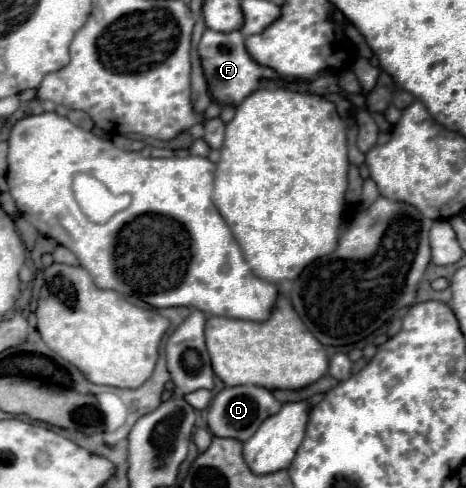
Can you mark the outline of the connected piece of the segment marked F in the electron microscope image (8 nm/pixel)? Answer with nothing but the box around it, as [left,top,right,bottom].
[198,30,276,104]

